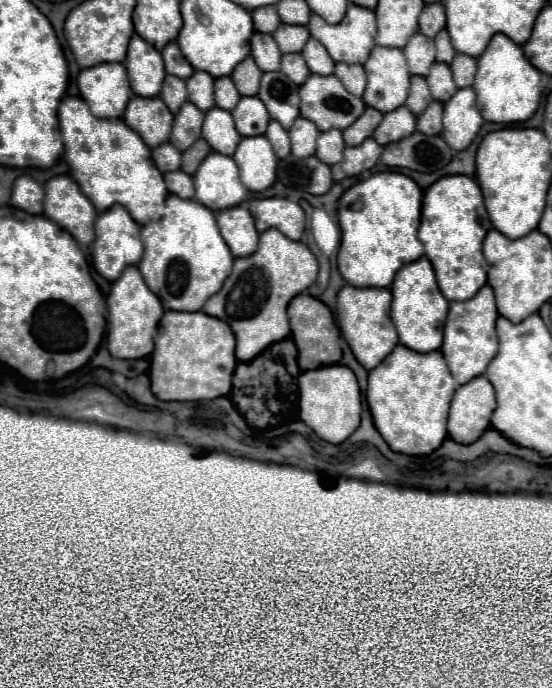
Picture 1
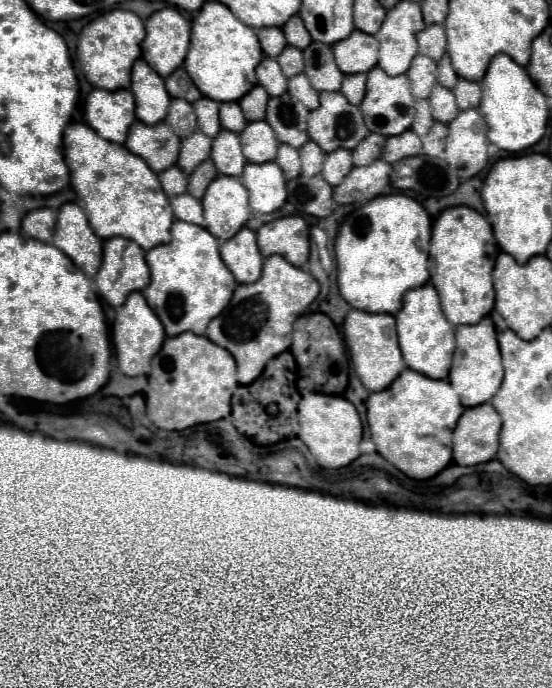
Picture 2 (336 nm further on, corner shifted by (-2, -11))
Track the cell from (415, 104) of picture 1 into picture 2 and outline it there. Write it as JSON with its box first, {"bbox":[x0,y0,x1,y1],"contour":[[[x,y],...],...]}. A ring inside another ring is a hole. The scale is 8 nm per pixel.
{"bbox":[412,99,434,137],"contour":[[[418,99],[416,101],[416,117],[414,117],[414,123],[412,123],[412,131],[418,137],[424,137],[430,131],[432,125],[434,125],[434,119],[432,119],[432,111],[430,111],[430,103],[426,99]]]}

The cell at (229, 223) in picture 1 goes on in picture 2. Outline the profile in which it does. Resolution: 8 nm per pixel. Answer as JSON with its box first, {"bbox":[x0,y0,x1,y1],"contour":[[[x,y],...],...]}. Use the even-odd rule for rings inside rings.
{"bbox":[220,227,264,283],"contour":[[[242,227],[232,239],[220,243],[220,257],[238,283],[254,283],[262,273],[264,257],[258,251],[252,229]]]}

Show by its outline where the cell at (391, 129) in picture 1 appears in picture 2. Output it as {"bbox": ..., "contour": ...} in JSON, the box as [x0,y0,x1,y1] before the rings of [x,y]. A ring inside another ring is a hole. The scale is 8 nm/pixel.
{"bbox":[382,129,422,163],"contour":[[[408,129],[400,135],[386,139],[382,159],[386,159],[386,163],[396,163],[404,157],[412,157],[412,155],[420,155],[420,153],[422,153],[422,141],[412,129]]]}

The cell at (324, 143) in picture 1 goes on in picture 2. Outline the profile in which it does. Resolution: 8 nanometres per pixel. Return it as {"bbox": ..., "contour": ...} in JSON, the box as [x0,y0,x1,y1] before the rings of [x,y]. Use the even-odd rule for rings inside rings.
{"bbox":[322,151,352,187],"contour":[[[332,151],[326,153],[324,167],[322,167],[322,177],[336,187],[352,169],[352,155],[350,151]]]}

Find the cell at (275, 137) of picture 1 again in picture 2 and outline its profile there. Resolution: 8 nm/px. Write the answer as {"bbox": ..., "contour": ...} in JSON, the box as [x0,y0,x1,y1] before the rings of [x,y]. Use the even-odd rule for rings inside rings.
{"bbox":[274,143,300,179],"contour":[[[280,143],[278,145],[278,153],[276,153],[276,159],[274,163],[278,163],[278,167],[282,167],[286,179],[294,179],[300,175],[300,155],[298,155],[298,149],[286,145],[286,143]]]}

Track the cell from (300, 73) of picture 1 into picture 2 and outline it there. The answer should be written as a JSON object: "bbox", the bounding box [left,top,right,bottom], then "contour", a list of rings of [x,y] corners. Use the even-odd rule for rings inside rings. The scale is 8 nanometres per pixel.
{"bbox":[288,73,318,109],"contour":[[[304,73],[288,79],[288,93],[294,95],[294,99],[302,101],[308,109],[318,107],[318,91],[314,91],[314,87],[310,87],[310,81],[306,79]]]}

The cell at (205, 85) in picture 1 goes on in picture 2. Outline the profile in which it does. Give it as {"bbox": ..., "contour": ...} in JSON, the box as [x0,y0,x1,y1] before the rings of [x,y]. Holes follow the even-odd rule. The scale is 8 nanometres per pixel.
{"bbox":[194,97,220,137],"contour":[[[200,97],[194,103],[194,111],[196,111],[196,117],[198,117],[198,129],[208,137],[214,137],[220,131],[218,107],[220,107],[220,103],[210,99],[210,97]]]}

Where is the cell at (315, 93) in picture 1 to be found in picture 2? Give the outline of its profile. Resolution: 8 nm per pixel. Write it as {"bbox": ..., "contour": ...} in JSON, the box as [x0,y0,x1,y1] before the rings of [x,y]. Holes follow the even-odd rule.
{"bbox":[308,93,368,153],"contour":[[[320,93],[320,107],[308,115],[308,137],[326,153],[342,147],[354,149],[368,129],[360,107],[348,103],[342,93]]]}

